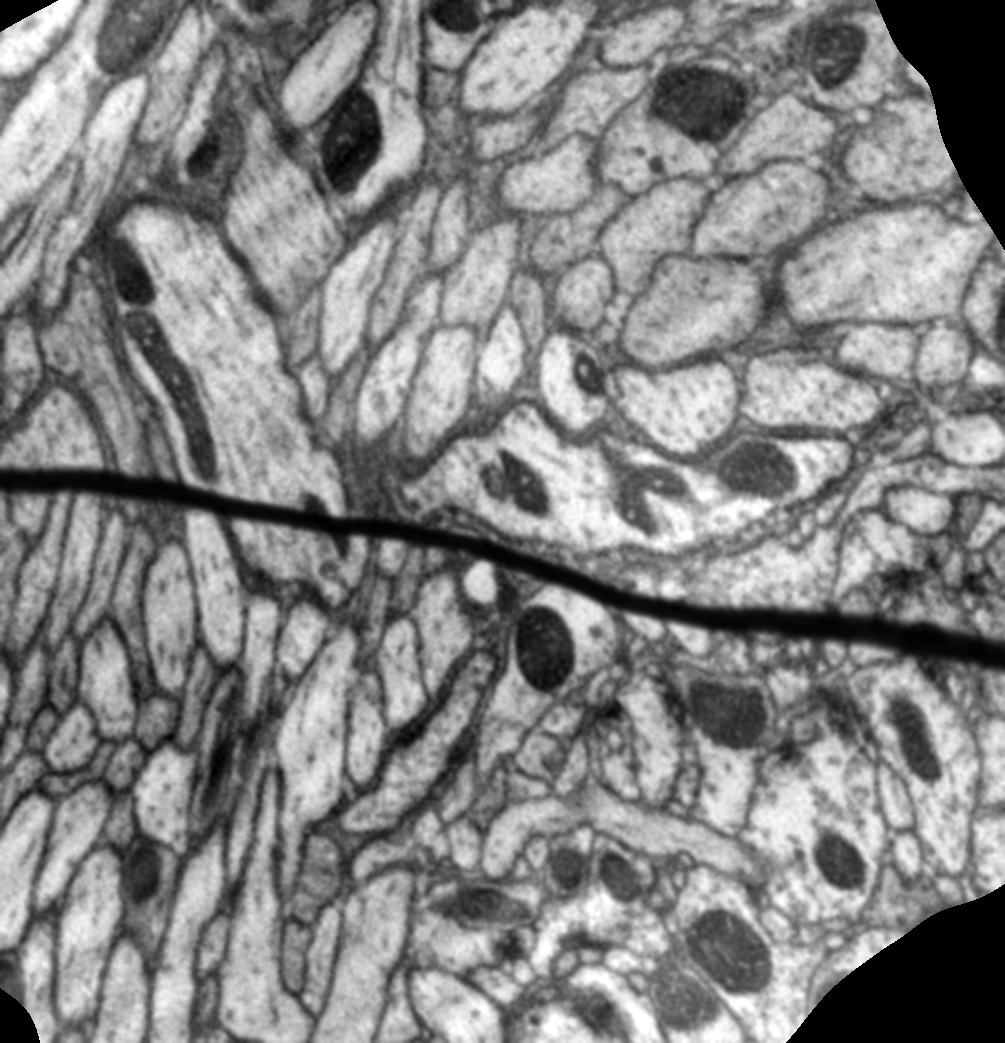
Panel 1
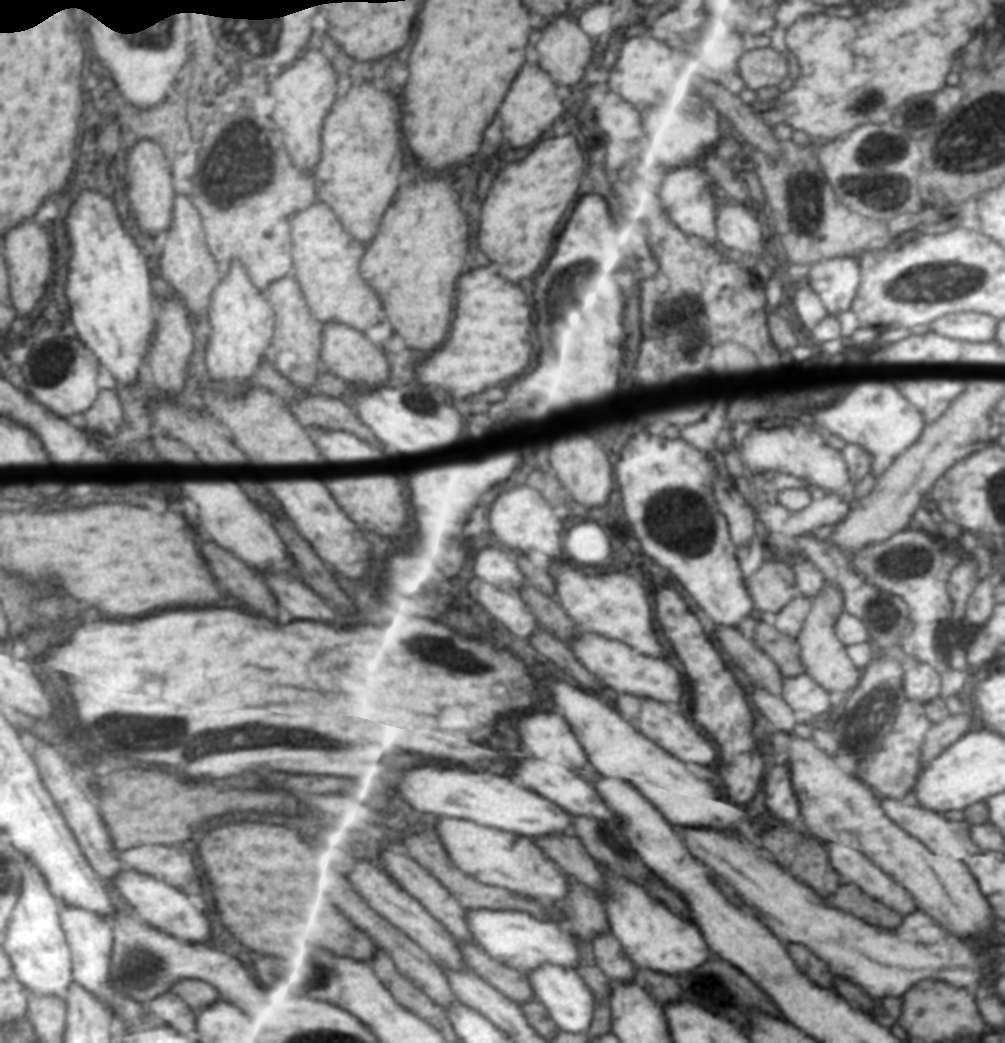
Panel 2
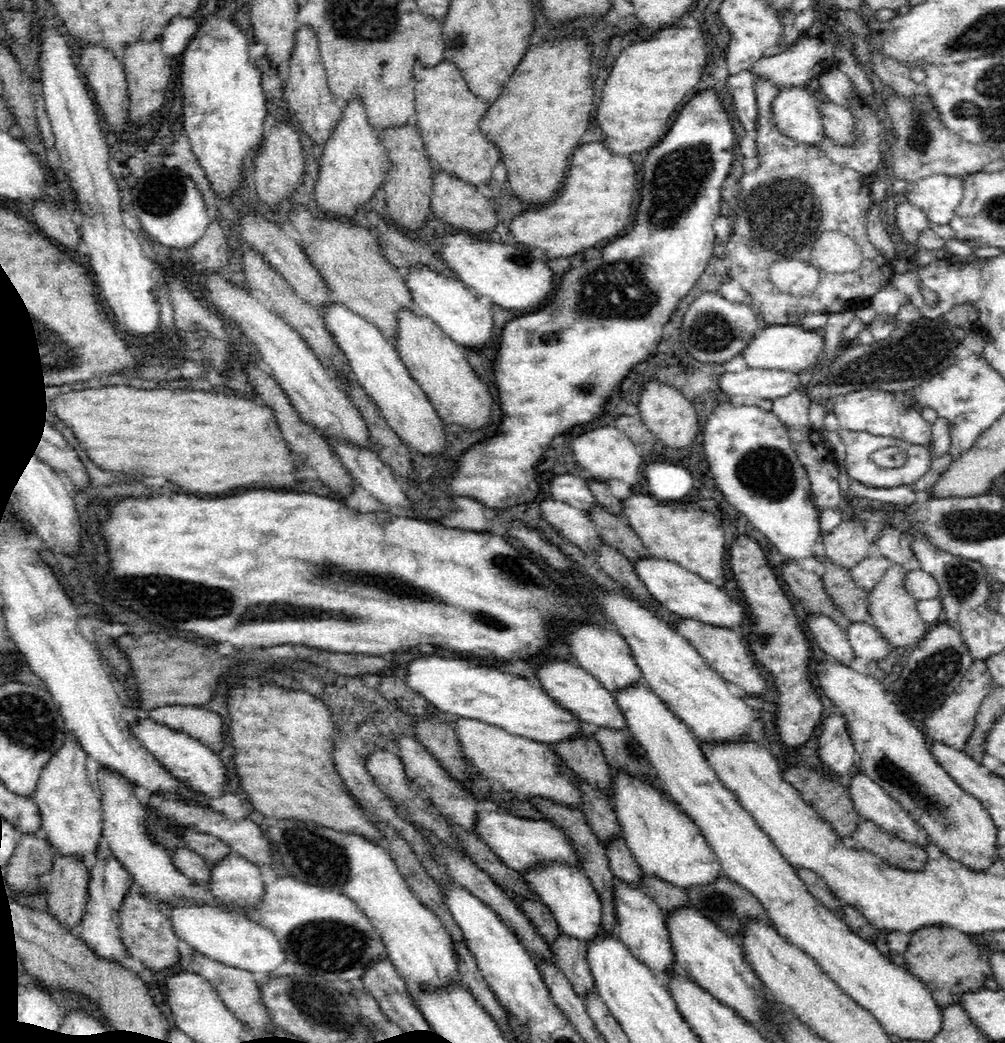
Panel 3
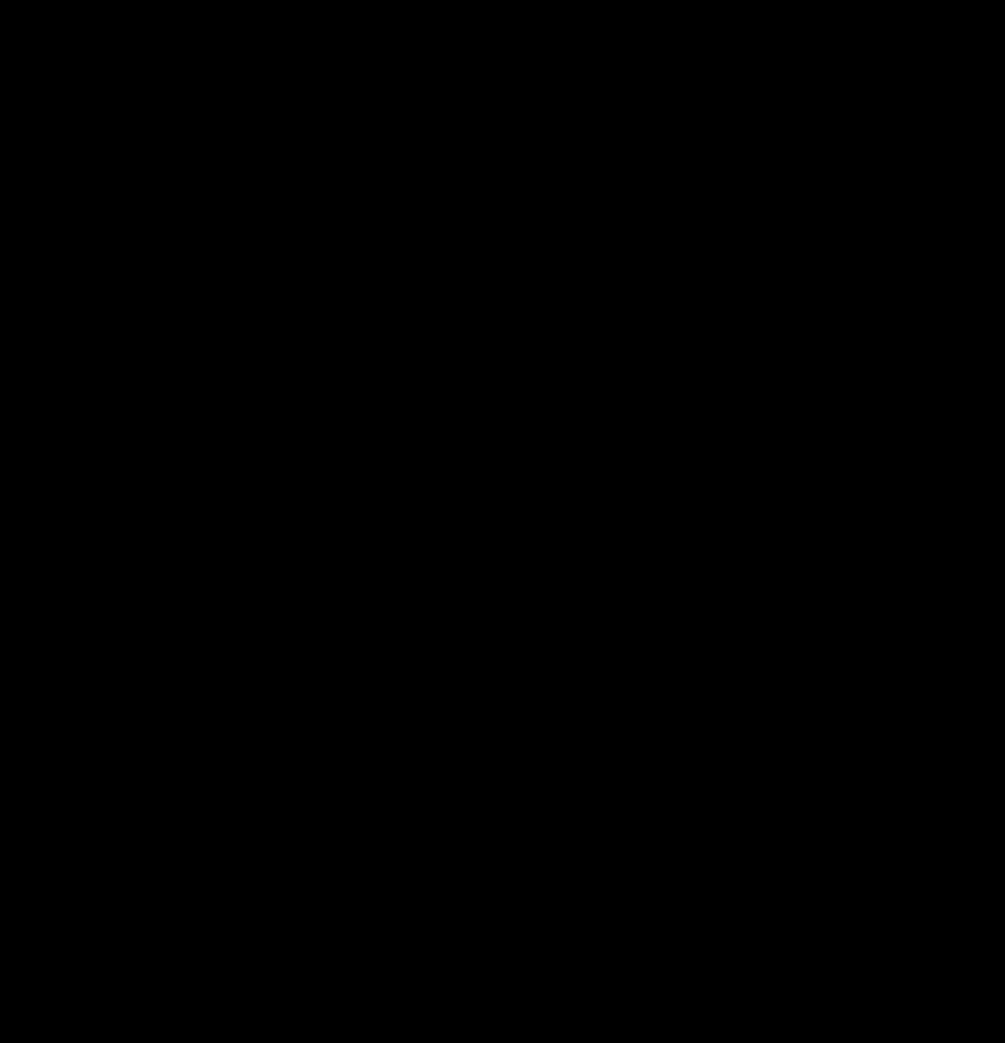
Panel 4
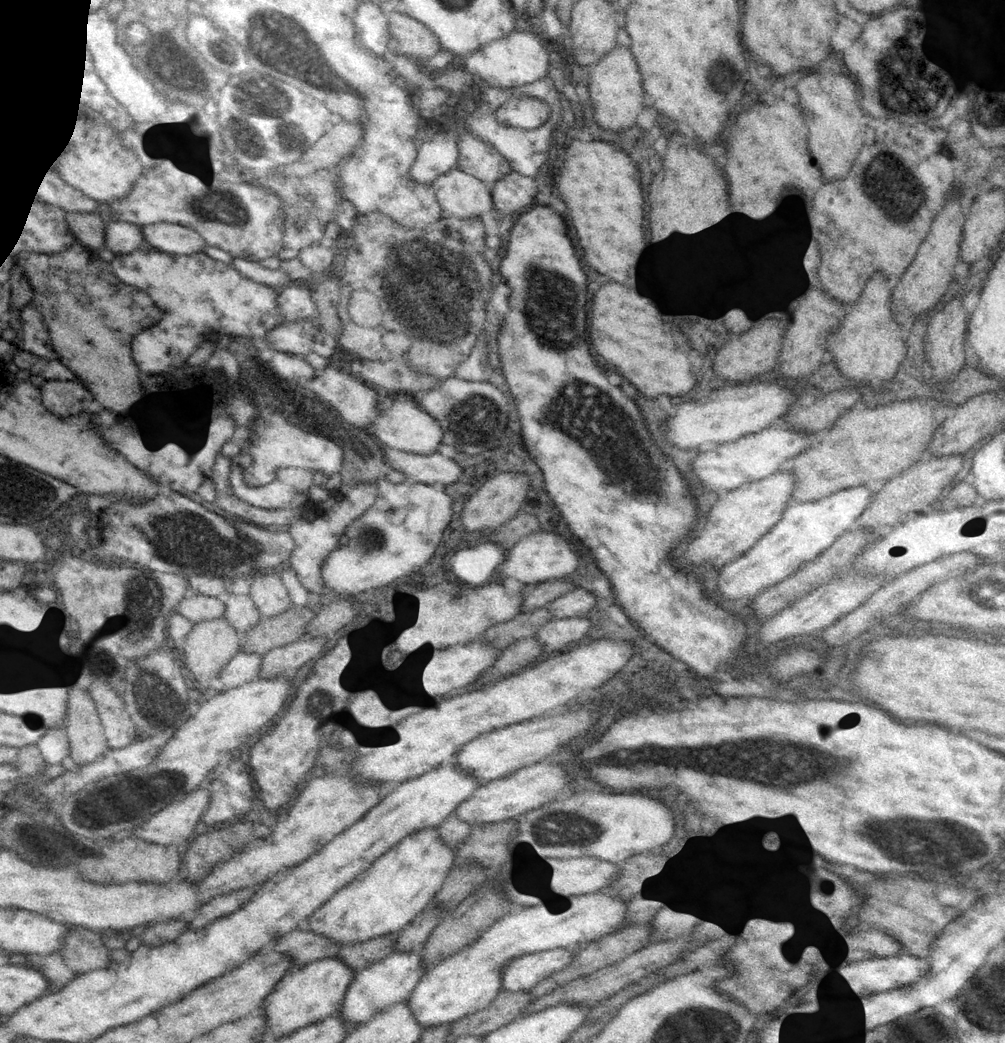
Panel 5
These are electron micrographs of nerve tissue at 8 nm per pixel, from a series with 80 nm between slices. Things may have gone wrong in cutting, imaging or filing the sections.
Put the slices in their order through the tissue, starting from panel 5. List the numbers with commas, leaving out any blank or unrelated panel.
5, 3, 2, 1

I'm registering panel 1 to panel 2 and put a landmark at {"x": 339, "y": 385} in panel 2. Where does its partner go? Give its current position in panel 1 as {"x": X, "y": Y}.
{"x": 563, "y": 286}

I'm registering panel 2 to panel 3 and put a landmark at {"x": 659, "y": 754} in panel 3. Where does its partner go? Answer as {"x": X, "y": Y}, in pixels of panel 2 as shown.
{"x": 629, "y": 834}

